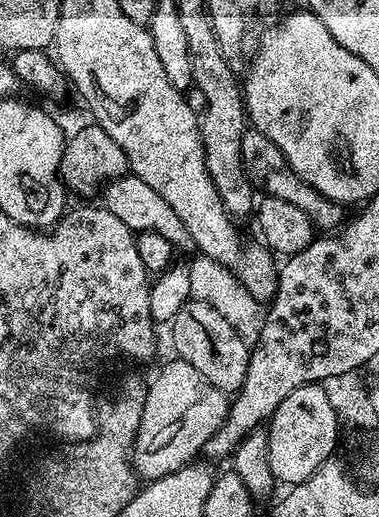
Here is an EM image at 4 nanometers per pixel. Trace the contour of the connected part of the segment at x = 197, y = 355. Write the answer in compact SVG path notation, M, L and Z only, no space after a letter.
M191 299L179 311L179 315L175 315L171 329L173 349L177 352L174 354L180 360L191 363L191 367L195 367L195 371L199 371L199 375L203 375L207 383L219 387L219 391L226 395L236 395L241 390L243 379L247 379L251 349L214 307Z

